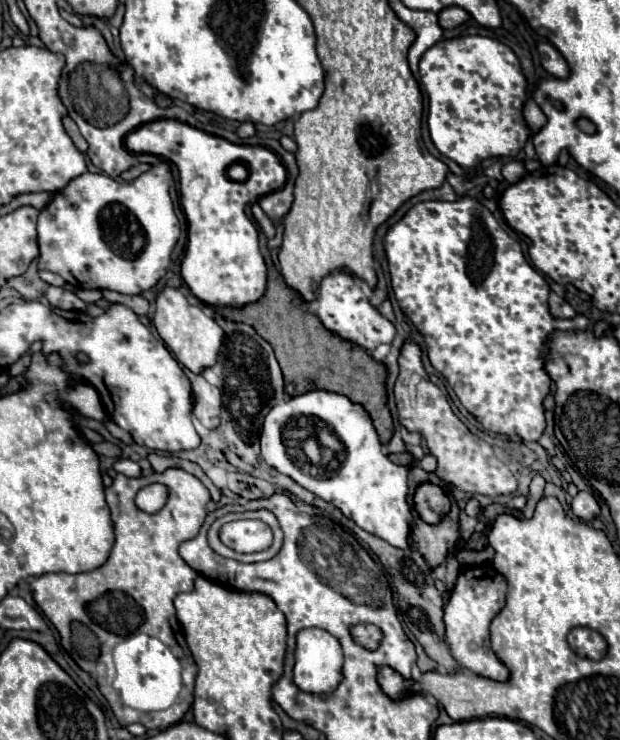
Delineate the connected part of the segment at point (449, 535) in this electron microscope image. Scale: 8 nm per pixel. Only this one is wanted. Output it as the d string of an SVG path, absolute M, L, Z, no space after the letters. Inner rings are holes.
M449 515L437 525L415 519L411 539L417 543L417 551L425 557L425 561L431 567L437 567L459 541L459 525Z

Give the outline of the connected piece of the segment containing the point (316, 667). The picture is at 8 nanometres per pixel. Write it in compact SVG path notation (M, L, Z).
M301 629L301 633L297 635L293 667L293 681L299 689L311 693L331 693L341 681L341 665L343 665L341 645L333 635L321 629Z

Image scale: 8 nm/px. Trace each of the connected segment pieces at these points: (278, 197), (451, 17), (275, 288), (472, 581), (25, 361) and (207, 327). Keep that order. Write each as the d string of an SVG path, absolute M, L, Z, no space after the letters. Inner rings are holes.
M287 175L287 183L285 183L283 189L269 193L269 197L263 197L259 203L261 203L263 211L269 217L273 217L275 223L279 223L285 217L285 213L289 211L289 205L291 205L291 175Z
M447 7L439 13L439 25L443 29L453 29L459 27L461 23L465 23L469 19L469 13L465 13L465 9L461 7Z
M269 265L269 281L265 295L257 303L245 305L241 309L219 309L219 315L227 321L241 321L251 325L273 347L285 383L295 389L295 395L301 393L301 387L305 391L307 387L313 387L349 397L349 401L359 403L369 413L377 429L379 441L383 445L389 443L393 435L393 419L385 395L385 377L387 377L385 365L377 363L361 347L343 341L331 331L327 331L315 315L307 313L307 303L301 299L299 293L291 291L283 283L279 271L273 265ZM245 311L265 311L265 313L245 313Z
M461 573L451 591L449 603L445 605L445 619L443 619L445 621L445 643L449 645L453 659L461 667L481 677L493 679L493 681L509 679L509 669L495 657L489 645L489 623L503 609L505 593L507 593L507 581L499 573L493 573L493 579L469 577L467 573Z
M27 353L23 359L19 359L15 365L11 365L11 367L7 369L7 373L9 373L11 377L21 377L21 375L25 375L25 371L29 369L29 363L31 363L31 357L29 357L29 353Z
M165 287L155 301L155 317L153 325L159 333L159 337L165 341L165 345L173 351L175 359L183 363L193 373L203 373L203 369L213 367L217 361L217 353L221 349L223 341L223 329L215 323L213 317L205 315L201 307L189 305L185 295L181 295L177 289Z

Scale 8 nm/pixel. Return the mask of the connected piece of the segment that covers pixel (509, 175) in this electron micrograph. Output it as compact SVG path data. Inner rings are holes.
M511 161L511 163L507 163L507 165L503 167L503 177L505 177L509 183L519 181L525 173L527 173L527 169L525 169L525 163L523 163L523 161Z

